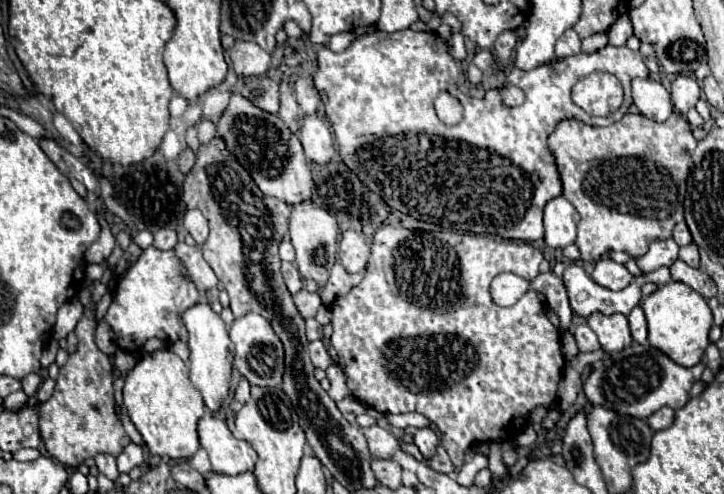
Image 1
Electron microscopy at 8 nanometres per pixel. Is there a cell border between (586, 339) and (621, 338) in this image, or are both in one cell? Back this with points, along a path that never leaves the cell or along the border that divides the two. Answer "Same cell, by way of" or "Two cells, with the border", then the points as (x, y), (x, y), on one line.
Two cells, with the border (587, 323), (588, 326), (596, 333), (601, 349)

